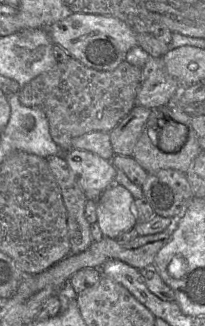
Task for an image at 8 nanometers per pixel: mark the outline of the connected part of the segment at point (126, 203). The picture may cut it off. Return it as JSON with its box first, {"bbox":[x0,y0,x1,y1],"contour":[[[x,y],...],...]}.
{"bbox":[97,183,135,239],"contour":[[[114,183],[97,200],[97,224],[103,235],[115,239],[119,234],[135,227],[135,198],[120,184]]]}

